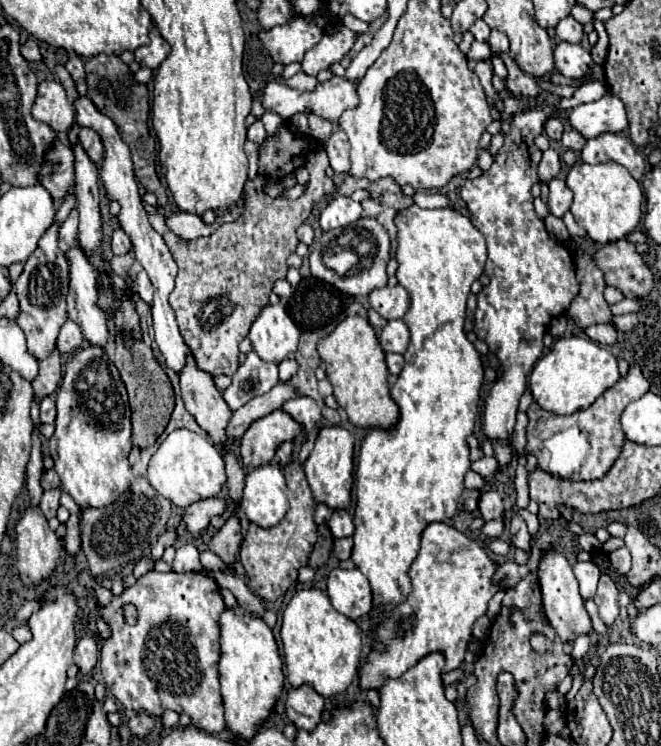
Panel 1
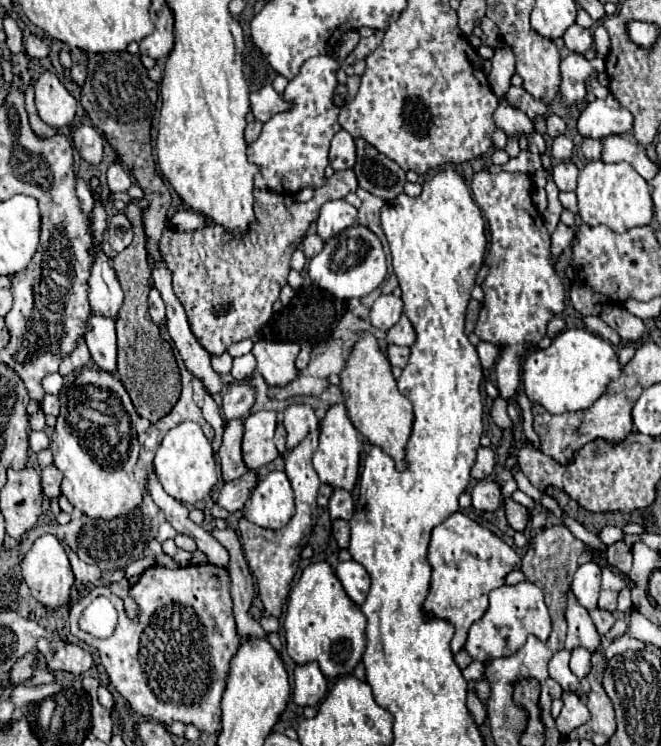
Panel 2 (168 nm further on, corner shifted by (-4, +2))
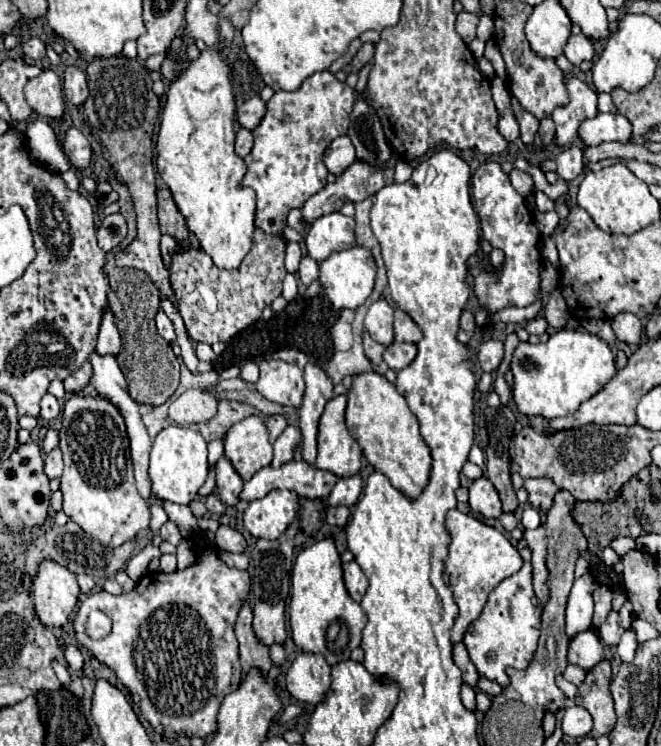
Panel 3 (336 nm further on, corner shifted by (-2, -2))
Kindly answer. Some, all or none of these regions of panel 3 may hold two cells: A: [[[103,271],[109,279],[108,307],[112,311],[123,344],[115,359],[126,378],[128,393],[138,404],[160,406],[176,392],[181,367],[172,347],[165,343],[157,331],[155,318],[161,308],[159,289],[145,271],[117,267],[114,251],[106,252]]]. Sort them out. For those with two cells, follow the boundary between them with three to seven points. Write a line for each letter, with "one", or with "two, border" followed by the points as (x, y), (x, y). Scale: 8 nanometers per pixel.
A: one

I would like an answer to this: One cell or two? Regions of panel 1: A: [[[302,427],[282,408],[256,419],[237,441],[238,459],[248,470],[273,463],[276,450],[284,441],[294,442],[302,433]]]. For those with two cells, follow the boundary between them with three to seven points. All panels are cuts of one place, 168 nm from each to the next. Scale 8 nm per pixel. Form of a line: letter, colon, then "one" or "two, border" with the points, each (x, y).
A: one

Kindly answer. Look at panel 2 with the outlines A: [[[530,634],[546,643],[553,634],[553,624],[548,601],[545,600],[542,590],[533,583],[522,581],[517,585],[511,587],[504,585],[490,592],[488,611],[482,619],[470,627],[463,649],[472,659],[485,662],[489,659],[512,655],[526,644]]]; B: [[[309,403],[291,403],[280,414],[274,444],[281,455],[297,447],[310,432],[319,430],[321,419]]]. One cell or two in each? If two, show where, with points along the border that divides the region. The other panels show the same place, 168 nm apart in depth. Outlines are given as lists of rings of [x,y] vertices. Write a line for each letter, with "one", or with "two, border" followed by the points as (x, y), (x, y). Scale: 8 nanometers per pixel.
A: one
B: two, border (279, 421), (286, 431), (285, 444), (287, 450)

